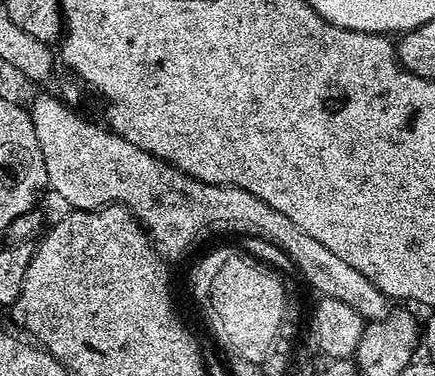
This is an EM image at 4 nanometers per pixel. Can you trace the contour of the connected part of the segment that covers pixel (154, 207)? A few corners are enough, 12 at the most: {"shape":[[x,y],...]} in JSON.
{"shape":[[57,98],[29,105],[72,210],[127,206],[171,263],[244,233],[364,322],[389,298],[240,185],[210,185]]}

